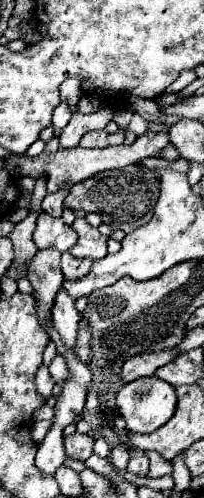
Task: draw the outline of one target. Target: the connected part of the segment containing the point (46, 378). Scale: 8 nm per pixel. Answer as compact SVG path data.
M40 366L40 370L38 370L38 374L36 374L36 380L34 380L34 384L36 384L36 390L38 390L38 394L44 398L44 400L48 400L50 396L52 396L52 388L54 388L54 380L52 380L52 376L50 376L50 372L48 372L48 368L46 366Z

